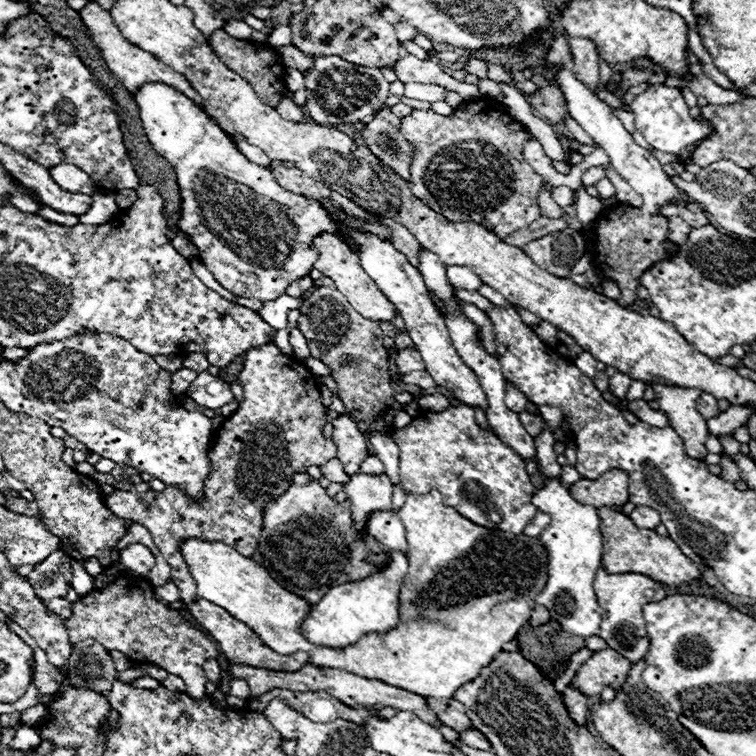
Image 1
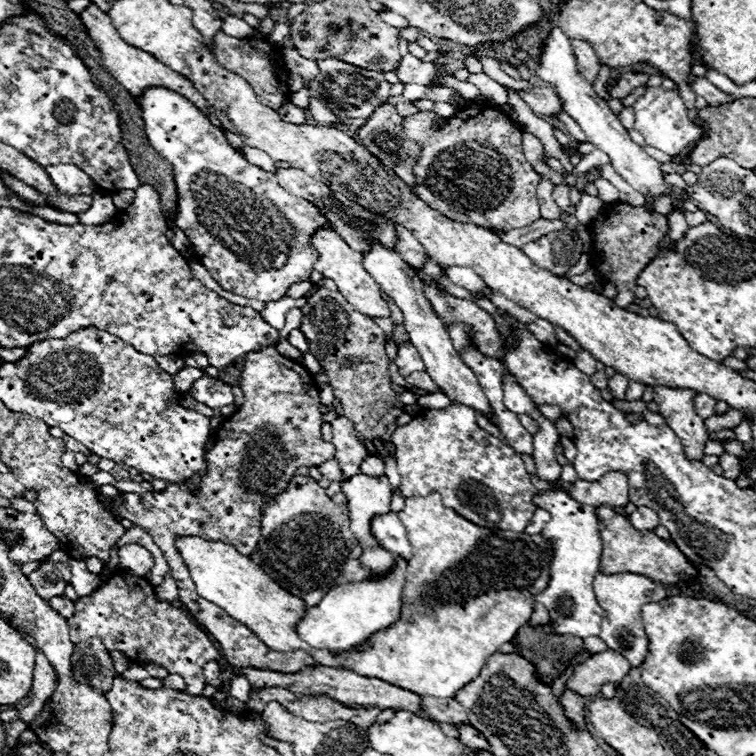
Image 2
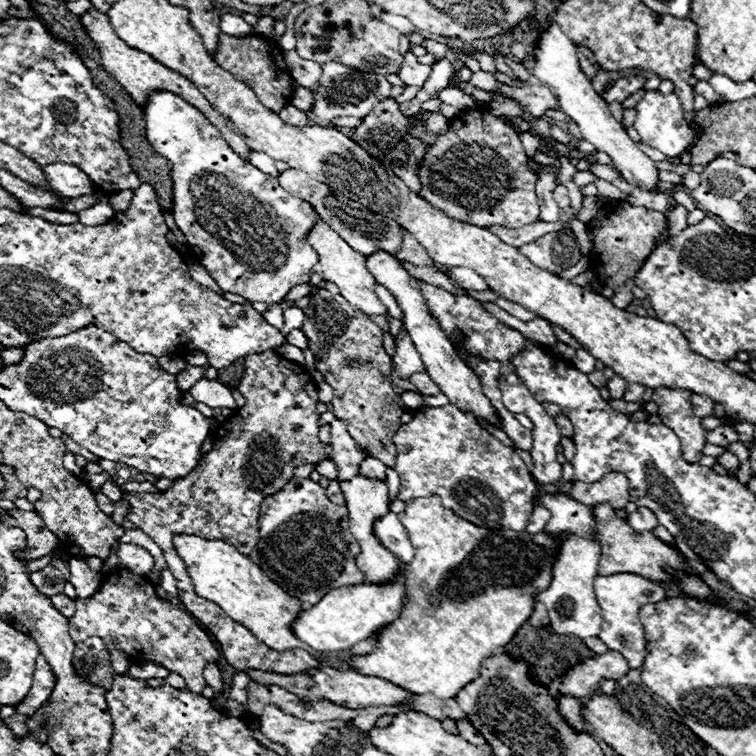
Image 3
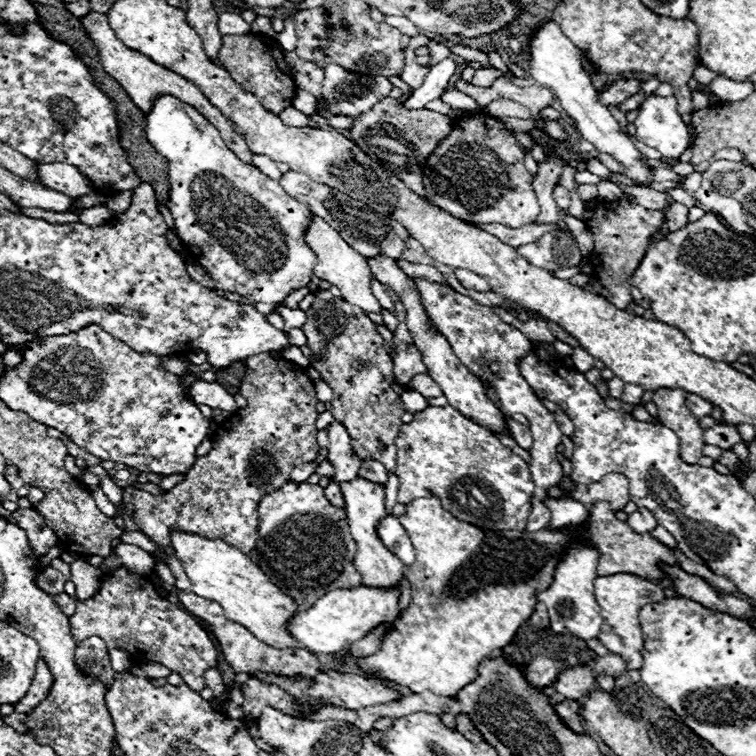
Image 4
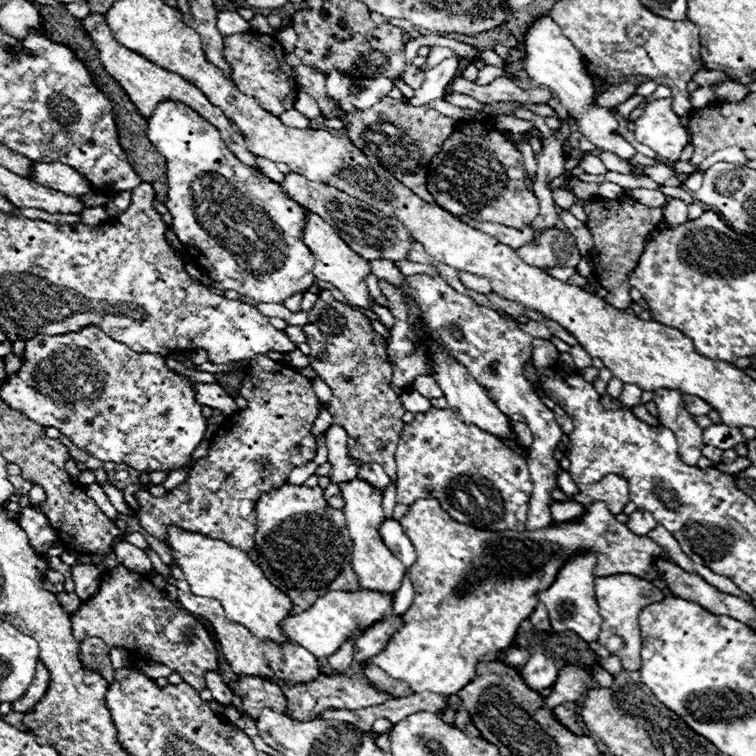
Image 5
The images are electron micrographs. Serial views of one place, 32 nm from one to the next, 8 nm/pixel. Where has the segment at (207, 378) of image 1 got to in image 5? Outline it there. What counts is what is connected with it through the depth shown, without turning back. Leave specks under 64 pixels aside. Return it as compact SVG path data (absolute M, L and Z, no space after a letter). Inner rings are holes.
M196 384L196 400L204 406L218 408L224 414L234 414L239 410L234 398L230 398L218 384Z

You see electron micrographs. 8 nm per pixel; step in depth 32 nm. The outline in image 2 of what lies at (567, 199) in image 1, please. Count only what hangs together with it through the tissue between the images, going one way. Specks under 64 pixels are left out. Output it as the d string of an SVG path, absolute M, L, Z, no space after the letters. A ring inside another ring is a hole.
M556 186L554 188L554 200L560 208L566 208L571 204L570 202L570 190L568 186Z

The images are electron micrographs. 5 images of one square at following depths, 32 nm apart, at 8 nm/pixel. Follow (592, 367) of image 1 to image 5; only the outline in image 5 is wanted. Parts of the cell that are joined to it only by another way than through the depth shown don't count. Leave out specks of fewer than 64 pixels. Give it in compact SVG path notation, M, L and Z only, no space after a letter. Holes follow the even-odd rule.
M580 344L572 346L572 348L570 348L570 354L572 354L572 358L574 358L574 362L576 362L576 366L578 366L578 368L592 366L592 358L586 354L586 350L584 350Z

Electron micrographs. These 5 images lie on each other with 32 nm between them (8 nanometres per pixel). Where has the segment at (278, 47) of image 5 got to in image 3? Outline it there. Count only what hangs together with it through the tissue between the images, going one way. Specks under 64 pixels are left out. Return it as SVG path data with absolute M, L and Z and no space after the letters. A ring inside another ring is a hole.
M220 34L220 46L216 52L216 62L226 68L230 74L234 74L240 82L244 82L252 92L258 96L258 100L270 108L272 112L280 112L286 104L292 100L292 76L288 72L288 66L284 62L282 50L276 42L270 42L266 36L250 34L250 36L228 36Z

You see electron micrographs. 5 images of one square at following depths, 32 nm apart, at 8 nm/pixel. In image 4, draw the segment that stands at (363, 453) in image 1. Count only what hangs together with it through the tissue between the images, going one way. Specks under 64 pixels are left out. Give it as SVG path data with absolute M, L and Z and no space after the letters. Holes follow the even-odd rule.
M332 422L328 428L328 462L334 466L334 482L348 482L356 478L362 464L362 460L352 452L346 428L338 422Z

